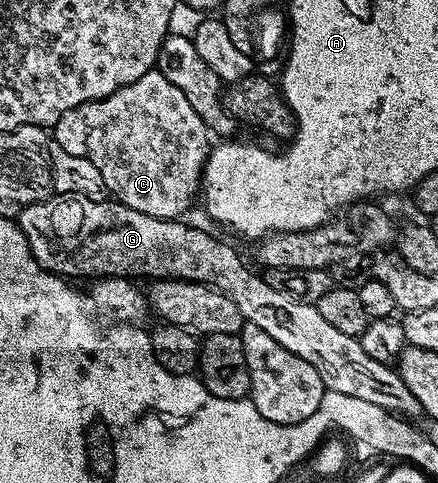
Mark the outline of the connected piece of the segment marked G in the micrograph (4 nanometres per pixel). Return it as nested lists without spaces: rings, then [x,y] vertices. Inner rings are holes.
[[[58,193],[48,195],[40,203],[30,203],[17,215],[17,226],[27,239],[31,256],[45,271],[52,271],[68,281],[151,275],[155,279],[188,279],[191,283],[208,283],[210,287],[225,293],[233,301],[233,305],[241,309],[244,320],[250,326],[265,329],[265,333],[269,333],[269,337],[277,341],[277,345],[289,349],[289,353],[301,357],[301,361],[309,361],[309,365],[313,365],[313,369],[321,373],[321,381],[326,390],[345,393],[345,397],[358,397],[360,401],[369,401],[369,405],[381,405],[381,409],[400,417],[420,414],[417,397],[409,393],[409,385],[401,381],[394,366],[373,361],[373,357],[369,357],[369,353],[361,349],[356,336],[340,333],[335,326],[329,325],[329,321],[325,321],[325,317],[321,317],[319,310],[312,304],[293,301],[293,297],[285,297],[285,293],[273,289],[273,285],[269,285],[262,274],[258,275],[247,268],[246,261],[229,244],[221,243],[209,232],[183,222],[187,221],[149,217],[110,198],[89,201],[89,197]]]

